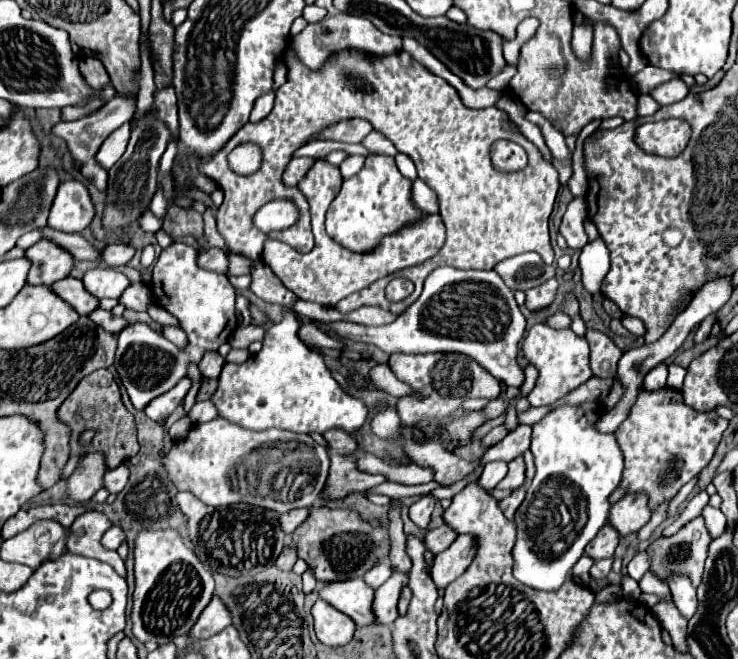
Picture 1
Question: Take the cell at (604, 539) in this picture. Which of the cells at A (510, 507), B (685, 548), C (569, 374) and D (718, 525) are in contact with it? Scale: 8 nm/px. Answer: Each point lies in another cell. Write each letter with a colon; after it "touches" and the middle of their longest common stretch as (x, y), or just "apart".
A: apart
B: apart
C: apart
D: apart

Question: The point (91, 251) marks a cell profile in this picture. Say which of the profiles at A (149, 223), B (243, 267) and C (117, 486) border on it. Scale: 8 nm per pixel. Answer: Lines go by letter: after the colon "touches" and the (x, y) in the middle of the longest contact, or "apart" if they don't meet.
A: apart
B: apart
C: apart

